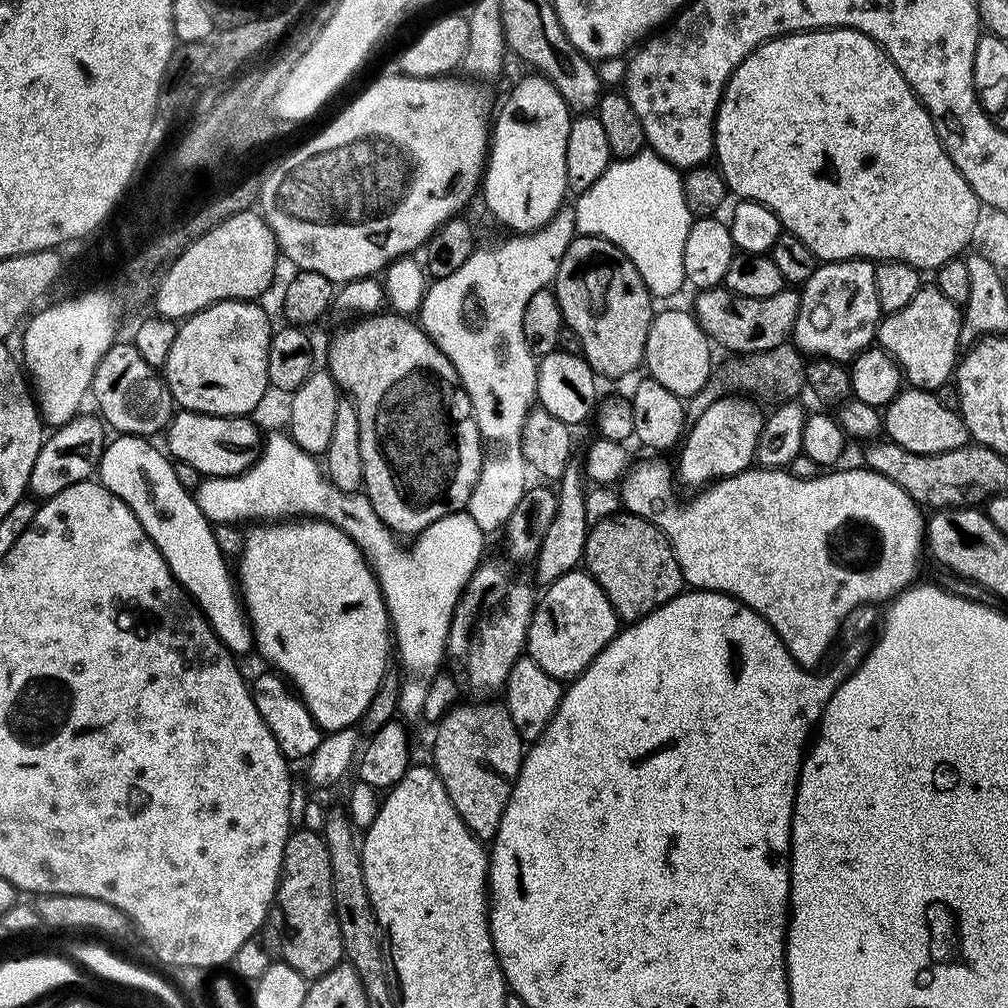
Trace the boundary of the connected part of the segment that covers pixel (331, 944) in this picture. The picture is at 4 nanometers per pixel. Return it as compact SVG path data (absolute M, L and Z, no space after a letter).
M303 826L289 831L280 884L276 888L275 911L280 911L284 937L280 940L283 963L289 964L311 982L325 976L344 960L342 930L338 930L338 914L334 910L334 894L330 886L330 854L319 831Z

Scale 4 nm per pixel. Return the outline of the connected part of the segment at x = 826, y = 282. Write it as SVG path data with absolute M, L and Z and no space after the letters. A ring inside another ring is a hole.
M829 260L817 266L814 274L810 274L810 278L799 289L800 309L791 334L796 348L805 357L851 362L859 352L873 347L882 319L878 286L874 286L875 273L876 264L870 260Z

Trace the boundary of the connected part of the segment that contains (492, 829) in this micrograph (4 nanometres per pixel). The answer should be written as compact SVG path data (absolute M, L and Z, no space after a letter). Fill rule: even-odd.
M500 702L457 703L435 725L430 764L446 788L458 817L479 840L496 839L502 814L524 761L526 741L514 730L508 709Z

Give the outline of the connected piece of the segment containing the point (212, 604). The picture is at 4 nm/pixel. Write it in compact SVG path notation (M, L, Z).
M117 435L105 443L98 461L98 480L104 487L108 488L138 518L142 530L158 546L162 558L170 566L174 578L183 586L184 591L192 597L193 602L199 608L200 613L208 619L208 625L218 634L218 638L234 654L240 652L252 652L254 648L254 637L252 635L252 625L248 622L248 617L244 611L244 601L238 591L237 581L234 579L234 572L228 569L228 564L224 561L224 552L220 549L220 544L216 541L213 525L204 517L202 510L196 504L195 495L189 489L178 482L178 474L174 474L172 469L173 461L169 459L163 451L160 452L152 445L151 439L142 436Z

